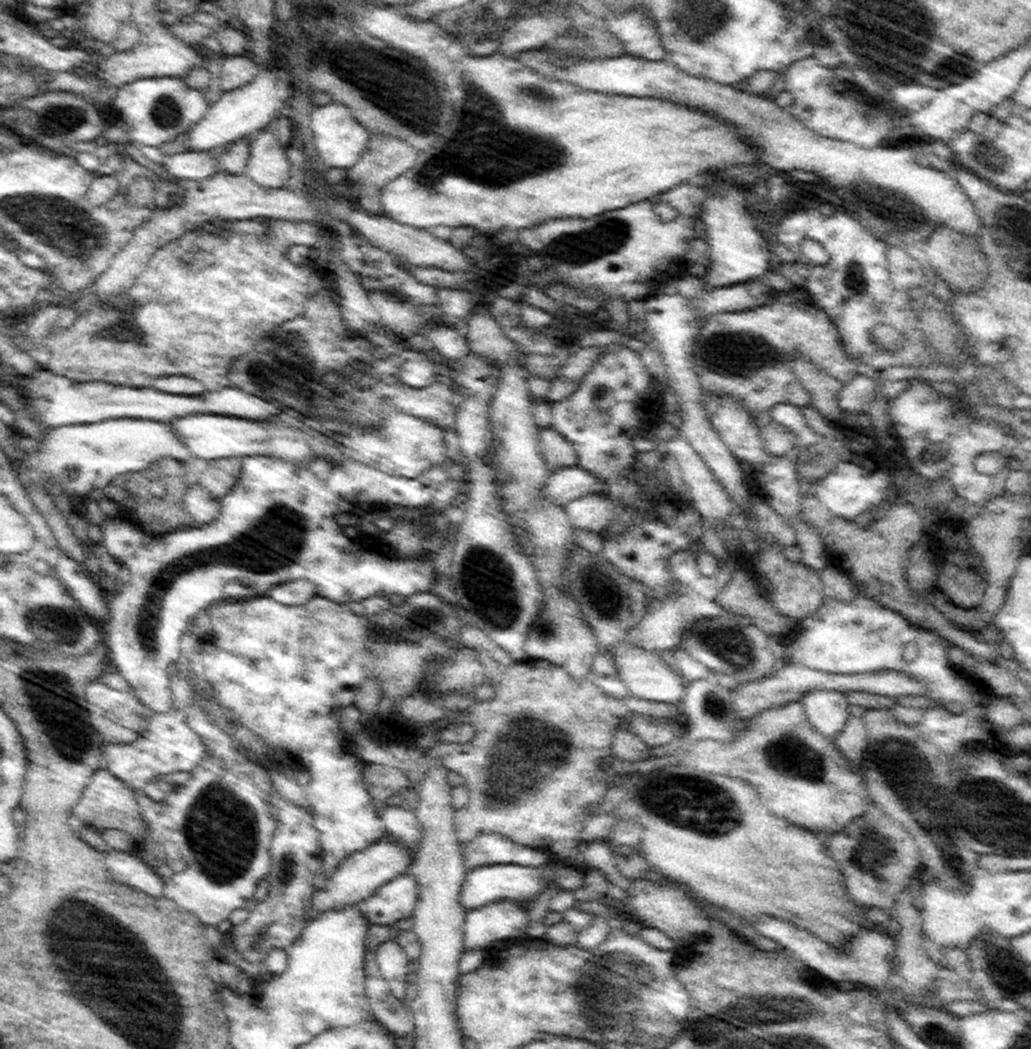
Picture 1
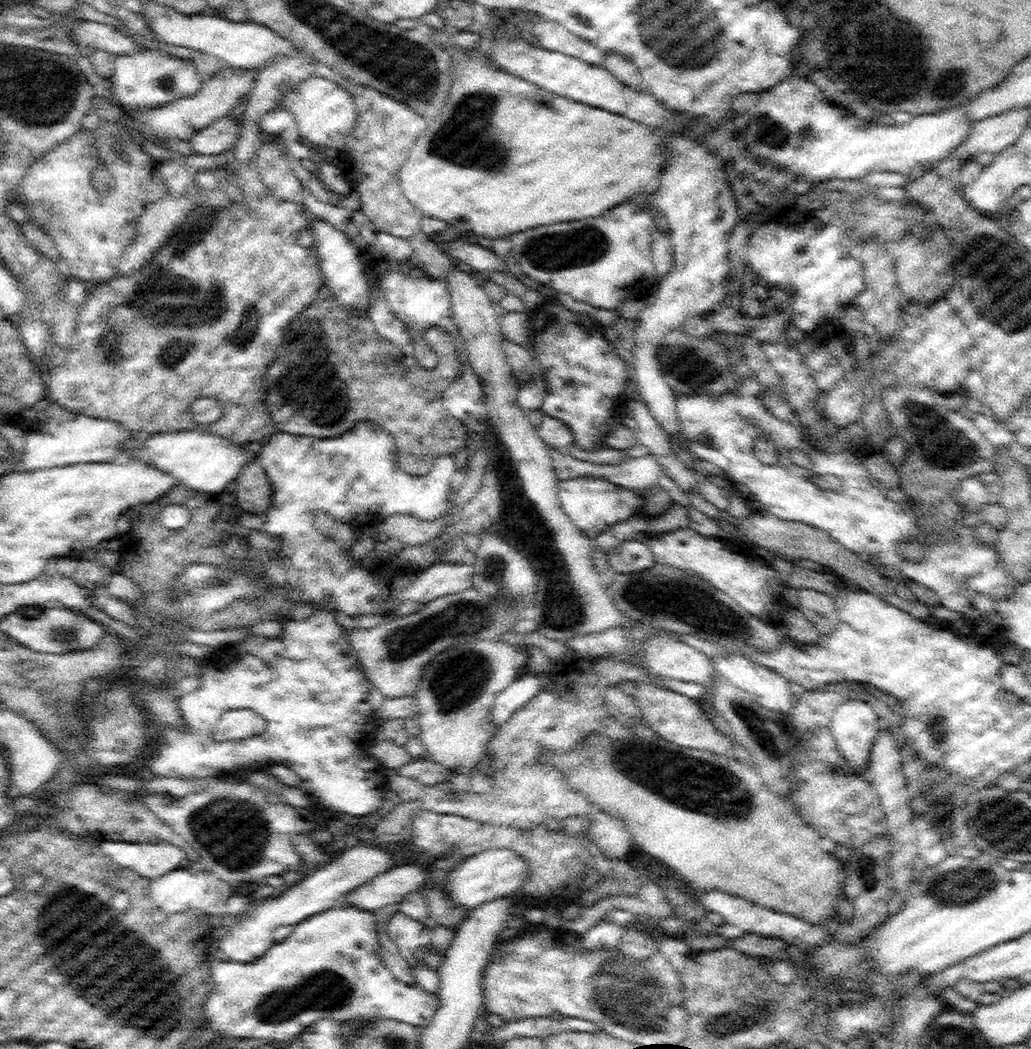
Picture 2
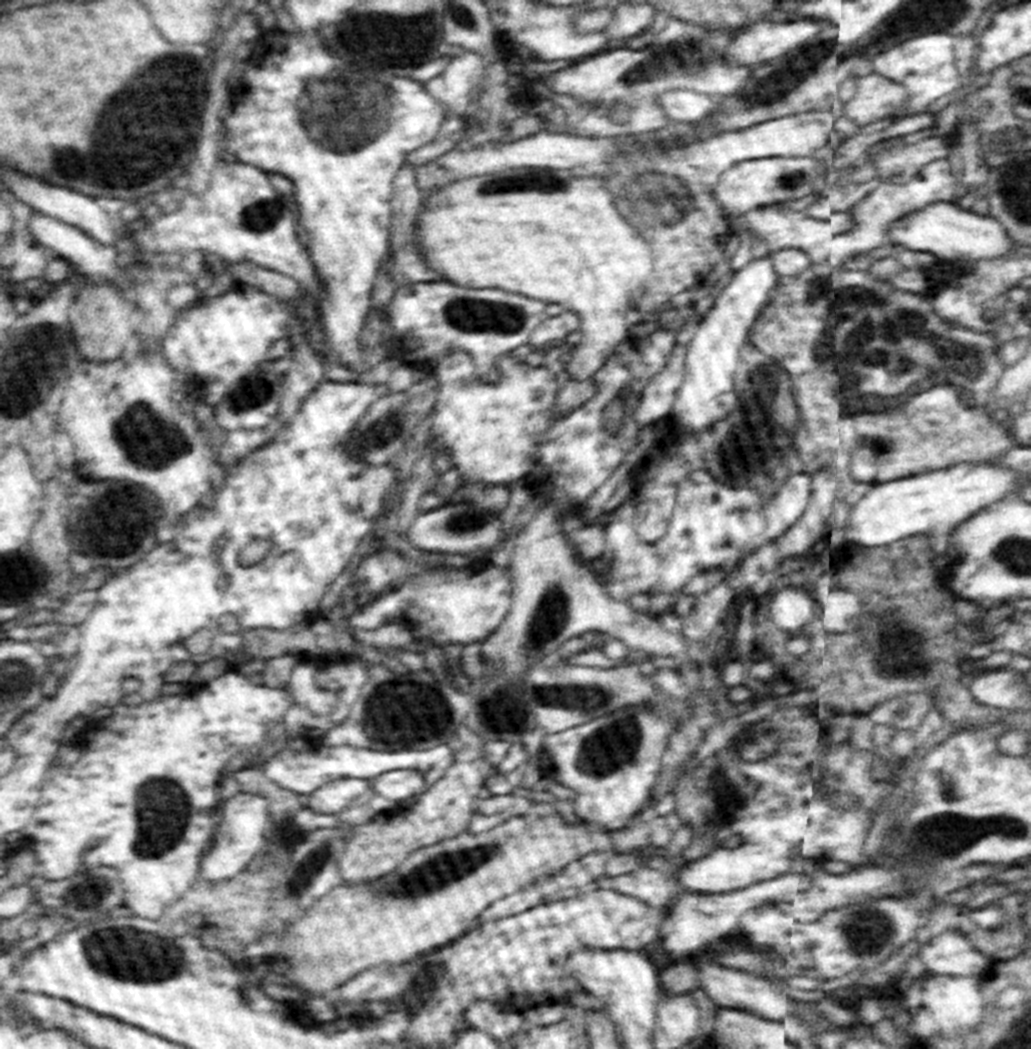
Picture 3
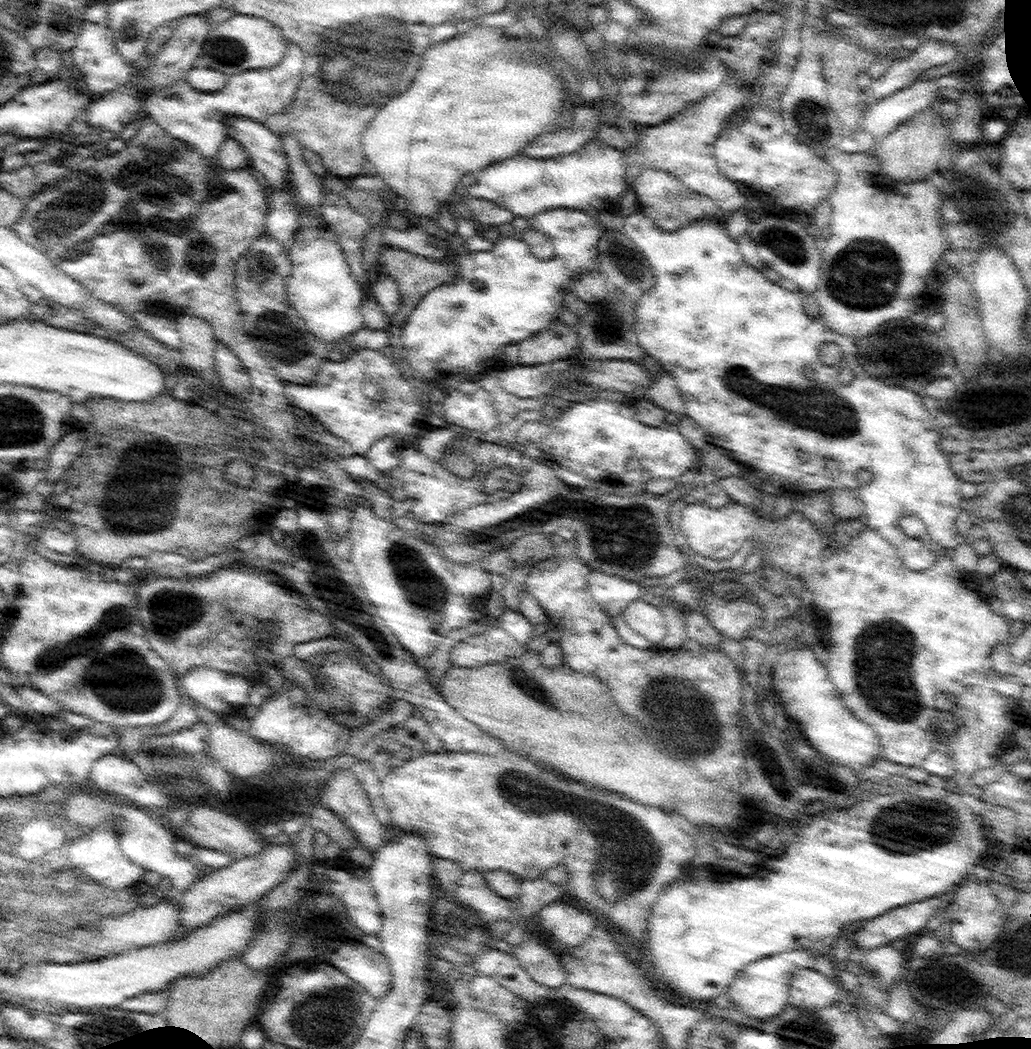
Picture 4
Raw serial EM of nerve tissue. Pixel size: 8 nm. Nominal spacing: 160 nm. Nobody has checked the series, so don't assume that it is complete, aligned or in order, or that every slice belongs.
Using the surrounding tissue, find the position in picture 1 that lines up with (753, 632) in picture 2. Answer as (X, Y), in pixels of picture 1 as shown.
(736, 642)

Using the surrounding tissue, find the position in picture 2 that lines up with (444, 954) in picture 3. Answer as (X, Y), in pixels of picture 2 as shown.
(641, 861)

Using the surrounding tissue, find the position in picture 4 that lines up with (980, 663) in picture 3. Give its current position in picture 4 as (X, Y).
(53, 516)

